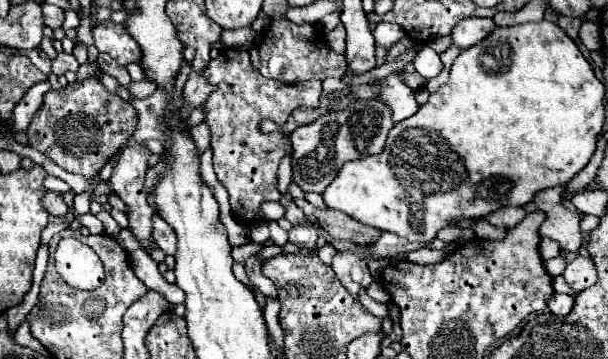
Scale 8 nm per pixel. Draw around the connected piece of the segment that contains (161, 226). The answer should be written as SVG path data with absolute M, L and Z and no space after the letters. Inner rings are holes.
M154 215L154 229L152 229L152 237L158 243L158 247L166 253L166 255L176 255L176 233L172 231L172 227L158 215Z

